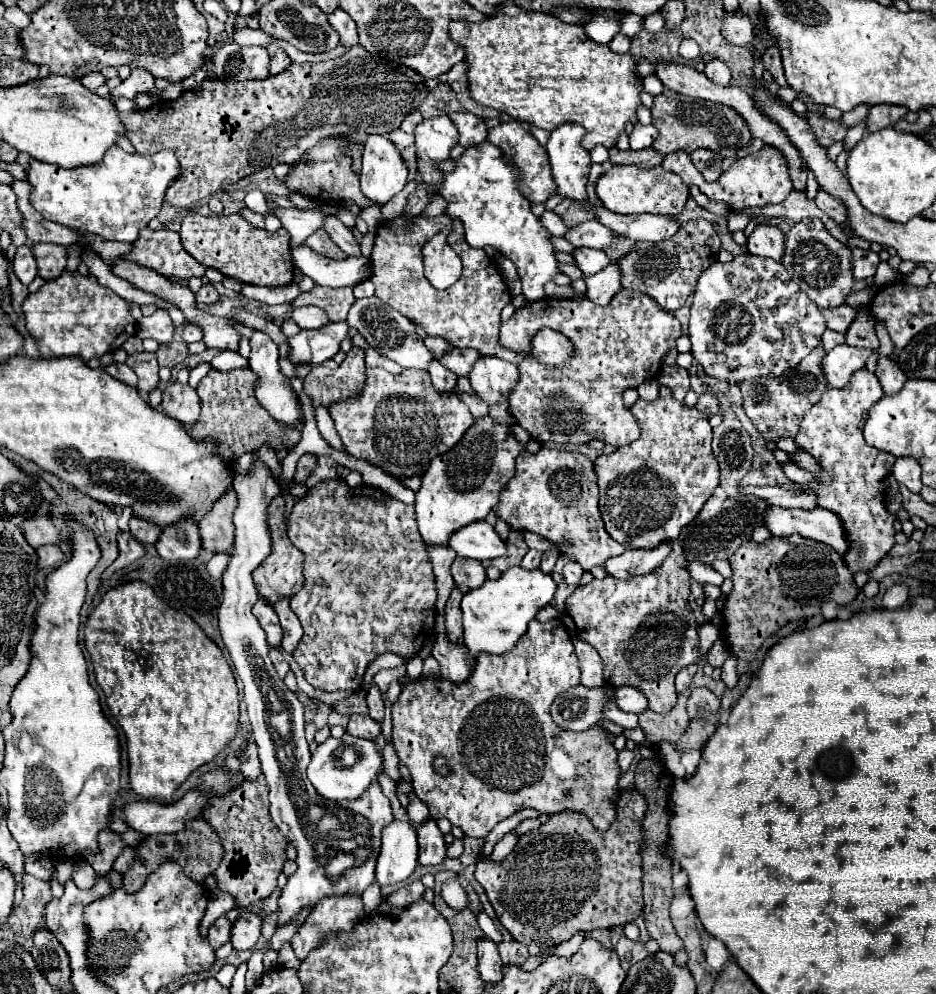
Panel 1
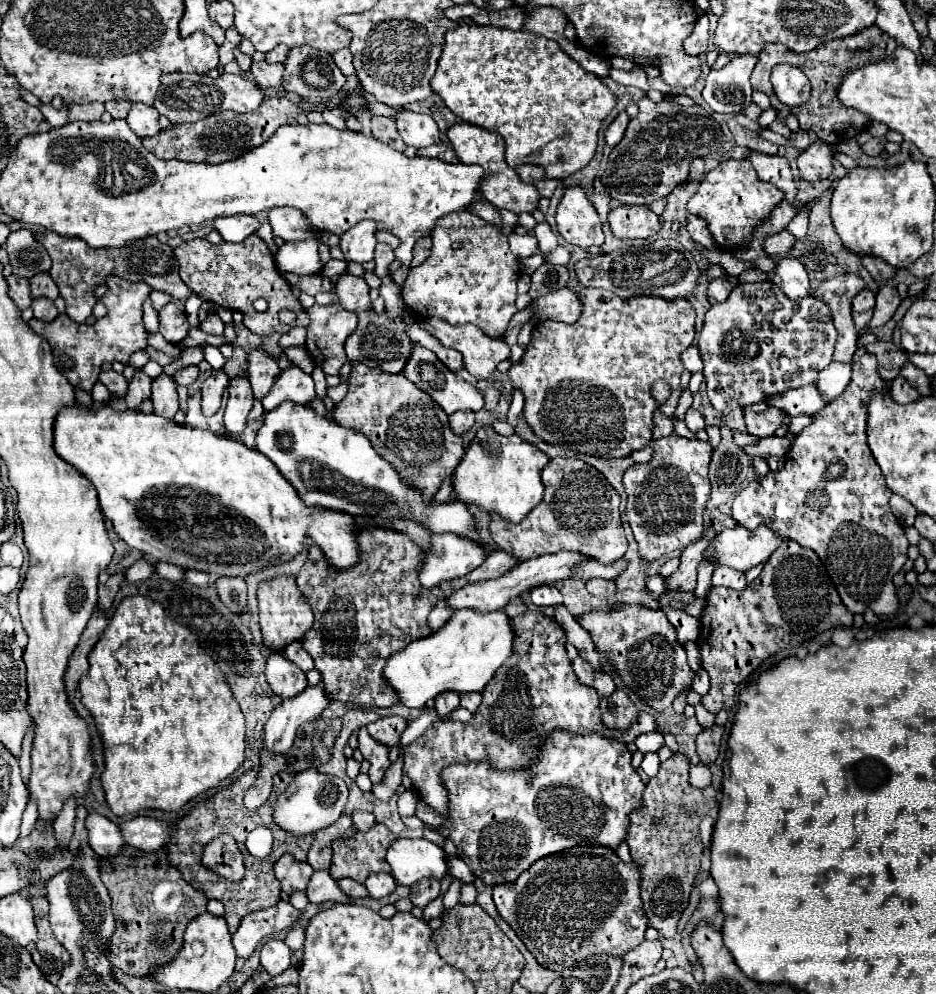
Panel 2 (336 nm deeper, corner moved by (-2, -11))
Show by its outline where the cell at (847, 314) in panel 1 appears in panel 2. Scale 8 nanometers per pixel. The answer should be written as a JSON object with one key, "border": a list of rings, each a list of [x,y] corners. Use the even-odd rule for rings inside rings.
{"border":[[[873,342],[865,348],[869,354],[875,354],[877,356],[877,368],[879,368],[879,376],[891,384],[901,368],[909,362],[907,360],[907,354],[895,344],[895,342]]]}

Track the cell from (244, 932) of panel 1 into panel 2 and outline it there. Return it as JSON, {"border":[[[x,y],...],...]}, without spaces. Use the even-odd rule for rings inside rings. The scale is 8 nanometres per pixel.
{"border":[[[267,940],[265,946],[261,948],[261,966],[271,974],[283,974],[289,968],[289,954],[291,950],[287,948],[285,942],[281,940]]]}

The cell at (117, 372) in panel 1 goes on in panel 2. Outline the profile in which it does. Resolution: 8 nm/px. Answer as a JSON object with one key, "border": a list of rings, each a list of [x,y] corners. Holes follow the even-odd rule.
{"border":[[[107,370],[107,372],[101,372],[99,380],[109,388],[109,392],[115,396],[115,398],[123,398],[125,396],[125,388],[127,388],[127,382],[121,374],[117,374],[115,370]]]}

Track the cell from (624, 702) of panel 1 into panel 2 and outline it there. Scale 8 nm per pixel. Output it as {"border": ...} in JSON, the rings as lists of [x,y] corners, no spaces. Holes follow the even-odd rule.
{"border":[[[557,606],[557,608],[555,608],[555,618],[557,618],[557,622],[563,626],[563,630],[565,630],[565,634],[567,634],[567,640],[579,650],[579,656],[585,658],[585,660],[589,660],[589,664],[593,664],[593,666],[599,670],[599,668],[601,668],[601,664],[599,664],[599,654],[597,654],[597,650],[595,650],[595,644],[593,644],[591,636],[575,622],[575,618],[567,612],[565,606]]]}

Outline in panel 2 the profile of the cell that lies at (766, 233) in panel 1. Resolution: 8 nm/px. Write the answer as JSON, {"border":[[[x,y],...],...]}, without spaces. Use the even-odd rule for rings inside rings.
{"border":[[[783,258],[777,262],[777,268],[769,272],[769,280],[777,284],[791,300],[811,296],[809,274],[797,258]]]}

